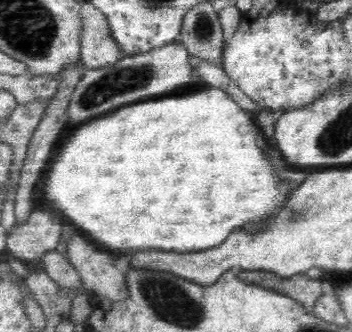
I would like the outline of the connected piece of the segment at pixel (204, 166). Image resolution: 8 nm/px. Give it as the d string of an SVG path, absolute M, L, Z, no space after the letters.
M206 87L201 91L196 91L195 94L189 94L189 96L173 96L173 98L125 106L113 114L110 112L81 124L81 128L69 138L69 142L57 156L55 164L51 166L51 172L45 180L43 198L65 220L71 220L71 224L77 226L81 230L81 234L85 232L87 236L93 236L91 240L97 246L109 248L109 252L112 250L151 250L151 248L159 250L161 248L161 250L175 250L175 253L193 253L216 247L231 232L239 230L241 226L265 222L265 218L269 218L269 214L273 214L273 210L277 210L277 206L281 206L281 202L285 202L285 198L289 198L283 190L279 190L285 184L277 176L275 164L271 162L269 154L265 150L261 150L261 146L257 144L257 138L261 133L262 131L251 115L220 87Z

